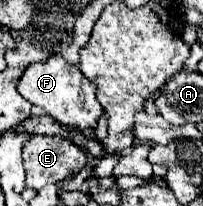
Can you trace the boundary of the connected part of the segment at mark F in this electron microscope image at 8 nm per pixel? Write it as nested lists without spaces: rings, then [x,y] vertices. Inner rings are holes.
[[[61,55],[49,57],[45,63],[33,63],[27,67],[19,81],[19,93],[33,105],[41,107],[47,115],[57,119],[65,127],[73,127],[77,131],[95,129],[99,117],[105,115],[101,103],[95,97],[97,85],[83,77],[77,65],[67,63]]]

